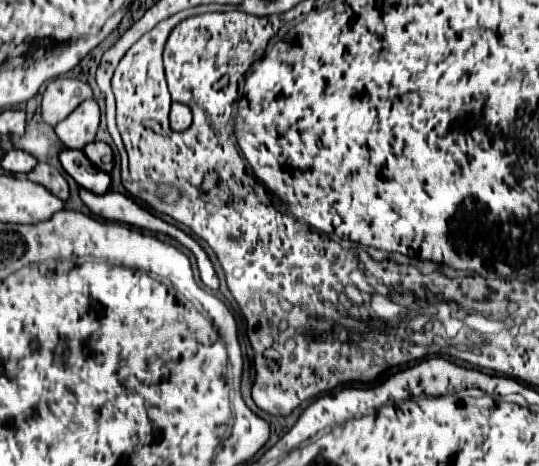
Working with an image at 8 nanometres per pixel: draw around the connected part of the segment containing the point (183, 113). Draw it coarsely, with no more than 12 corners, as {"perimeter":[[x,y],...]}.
{"perimeter":[[173,102],[169,118],[173,130],[191,126],[191,110]]}

